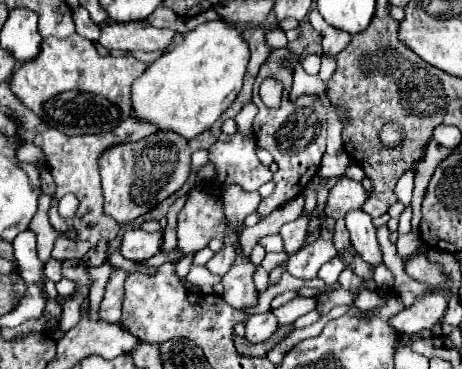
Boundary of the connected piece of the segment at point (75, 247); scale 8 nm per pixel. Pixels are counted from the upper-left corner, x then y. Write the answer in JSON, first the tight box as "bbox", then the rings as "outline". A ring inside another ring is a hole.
{"bbox":[34,115,158,261],"outline":[[[132,115],[126,121],[122,121],[114,131],[100,133],[100,135],[74,135],[74,137],[70,137],[70,135],[60,133],[58,129],[46,129],[44,133],[36,135],[34,145],[42,147],[42,151],[46,153],[46,165],[54,177],[54,183],[56,183],[56,193],[52,197],[52,207],[48,211],[48,219],[50,219],[52,227],[58,229],[62,235],[58,235],[56,243],[54,243],[52,259],[58,259],[58,261],[82,259],[94,245],[98,245],[100,241],[112,241],[118,235],[120,225],[112,217],[106,217],[104,209],[102,209],[104,201],[102,201],[102,191],[100,191],[100,175],[98,175],[96,159],[104,149],[108,149],[116,143],[138,141],[138,139],[154,133],[156,129],[158,127],[154,123],[142,121],[140,117]],[[66,193],[76,195],[76,199],[80,201],[74,217],[68,217],[68,219],[58,213],[58,199],[62,199]],[[68,229],[74,229],[78,235],[74,239],[70,239],[66,235]]]}

